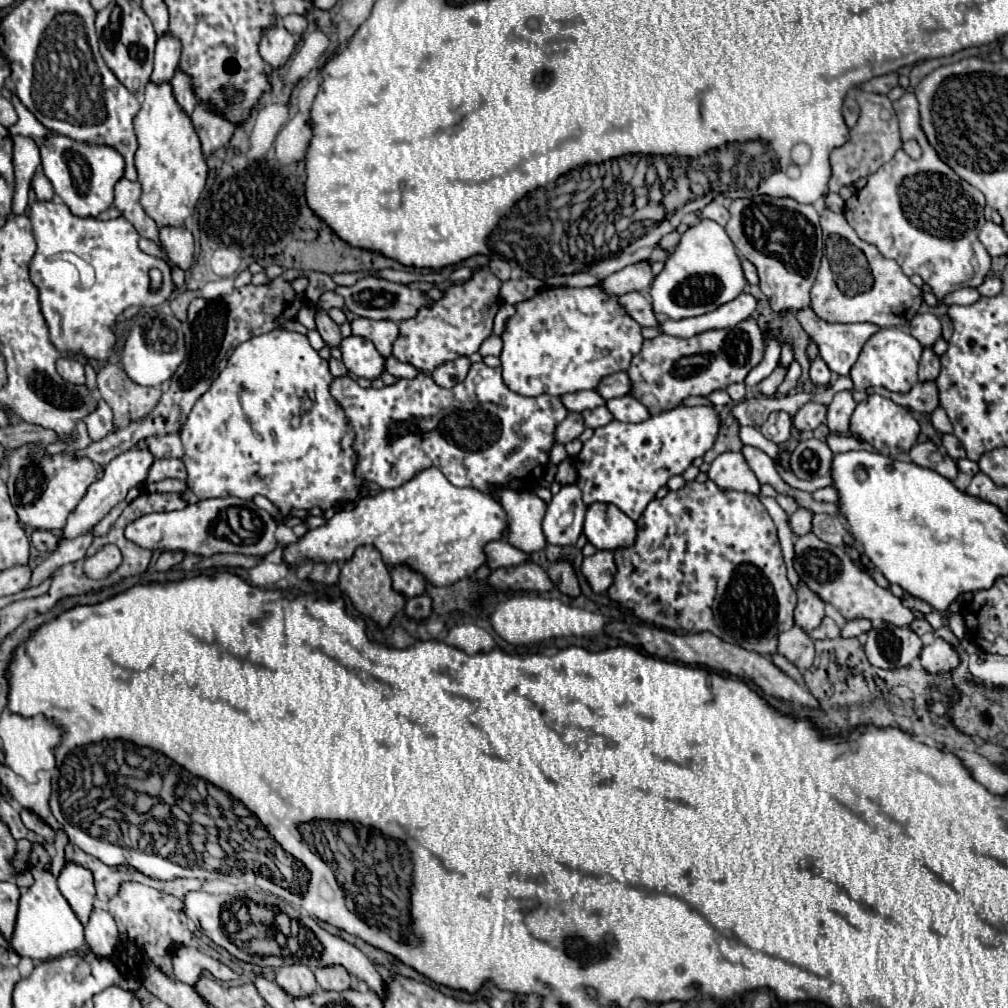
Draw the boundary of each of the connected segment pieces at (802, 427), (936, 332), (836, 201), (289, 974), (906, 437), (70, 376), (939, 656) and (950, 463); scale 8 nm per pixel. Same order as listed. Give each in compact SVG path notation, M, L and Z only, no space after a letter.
M805 404L795 416L793 416L793 426L799 432L809 432L815 430L819 424L823 424L827 418L827 408L823 404Z
M925 312L917 314L911 320L911 334L923 344L923 346L933 346L941 338L941 322L935 314Z
M827 192L827 194L823 196L823 206L829 208L829 210L833 210L833 212L841 212L841 210L843 210L843 200L841 200L839 194Z
M303 964L281 966L275 976L275 982L281 988L285 988L285 992L289 992L291 996L309 996L319 990L319 984L313 972Z
M871 394L867 400L859 402L853 416L851 416L851 428L849 432L853 436L857 436L863 442L869 442L875 450L885 452L885 448L889 450L889 454L893 454L895 450L909 454L911 446L917 442L919 436L919 424L917 420L911 416L911 412L899 404L895 404L889 398L883 398L879 394Z
M61 358L57 362L57 372L63 380L67 380L71 384L85 384L85 372L83 372L83 364L79 360Z
M935 638L931 646L923 648L921 666L929 674L949 674L959 666L959 656L951 644L941 638Z
M943 456L943 460L935 466L935 470L937 470L939 474L943 474L945 478L949 478L949 480L955 480L955 476L959 474L957 462L955 462L953 458L949 458L949 456Z

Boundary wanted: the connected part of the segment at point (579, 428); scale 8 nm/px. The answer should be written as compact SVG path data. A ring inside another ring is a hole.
M569 412L567 418L557 424L555 428L555 444L567 444L571 440L575 440L581 432L583 432L583 420L581 420L581 414L575 414L575 412Z

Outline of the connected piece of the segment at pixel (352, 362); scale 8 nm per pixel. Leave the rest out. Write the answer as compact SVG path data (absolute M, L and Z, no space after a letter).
M359 336L343 338L339 344L341 360L357 376L363 378L377 378L385 370L385 358L375 350L373 342Z

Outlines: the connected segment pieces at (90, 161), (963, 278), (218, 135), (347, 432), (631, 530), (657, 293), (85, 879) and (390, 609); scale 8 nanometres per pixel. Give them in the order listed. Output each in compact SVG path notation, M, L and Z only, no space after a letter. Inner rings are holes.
M11 94L11 102L17 110L19 120L9 128L9 132L13 136L29 136L39 144L43 172L51 180L55 194L69 206L69 210L75 216L97 216L99 212L107 210L113 204L113 186L123 176L123 156L109 146L89 146L67 136L53 136L53 132L37 124L37 118L21 104L21 100L15 94Z
M905 92L893 102L893 110L899 118L901 140L917 140L923 154L919 160L913 160L899 148L895 156L871 174L867 184L845 202L845 220L861 240L875 244L883 256L897 260L905 276L919 274L923 282L933 288L937 300L941 300L961 286L973 286L975 280L991 270L991 256L977 238L985 224L985 196L961 180L939 160L937 152L933 152L917 124L915 94Z
M197 104L197 108L191 114L191 122L201 140L201 150L205 158L215 154L219 148L227 146L235 130L231 122L227 122L221 116L215 116L215 112L209 110L205 104Z
M271 330L233 350L227 366L219 372L209 390L197 400L187 416L187 422L179 430L185 448L185 456L181 460L187 468L185 482L189 490L199 500L225 496L251 500L253 496L263 494L281 512L281 518L275 520L277 524L283 524L285 516L295 508L311 510L317 506L327 510L337 502L357 498L361 480L353 476L353 468L357 464L357 454L351 448L353 430L349 424L345 424L345 414L329 392L331 380L333 376L327 360L319 358L305 334Z
M593 502L587 506L583 534L599 550L613 550L625 544L633 544L637 524L625 516L617 506L605 502Z
M703 218L681 236L675 252L669 256L663 270L653 278L649 294L655 314L669 316L671 320L683 320L713 312L721 304L735 300L743 292L745 284L747 280L743 276L739 256L725 228L715 220Z
M65 860L57 882L61 894L65 896L81 924L87 924L95 902L95 884L91 870L73 860Z
M361 546L355 550L355 556L351 558L351 562L345 562L341 566L341 576L339 576L339 588L343 594L347 594L353 602L353 606L369 616L381 630L389 626L389 622L393 620L393 616L403 610L405 606L405 598L401 594L397 594L391 588L391 576L389 576L389 568L387 564L381 560L381 554L377 548L373 546Z

